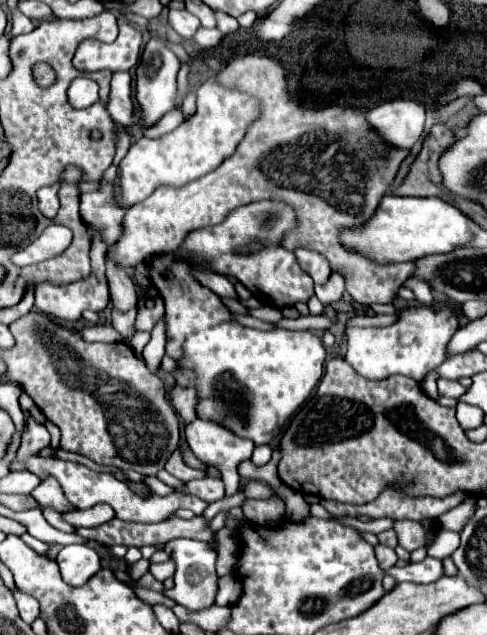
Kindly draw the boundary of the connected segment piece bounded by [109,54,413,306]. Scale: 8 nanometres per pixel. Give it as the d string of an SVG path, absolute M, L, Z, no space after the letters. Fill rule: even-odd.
M259 54L235 58L225 70L221 70L217 74L217 80L221 80L221 84L225 84L225 88L241 88L241 92L249 92L251 96L257 96L259 106L261 106L257 120L253 120L247 126L247 134L239 142L237 152L233 156L229 156L227 160L223 160L223 164L217 170L209 172L207 176L203 176L195 182L189 182L187 186L181 186L181 188L161 186L147 200L131 206L125 212L125 218L121 224L123 232L121 232L119 240L109 250L109 260L113 260L113 264L117 264L117 266L135 268L151 254L173 252L175 248L179 248L179 244L191 230L203 228L203 226L215 226L227 216L227 212L235 210L243 204L257 202L257 200L283 200L295 208L297 218L299 218L299 228L289 232L283 238L285 248L289 248L289 250L309 248L309 250L321 252L321 256L325 256L329 260L333 272L345 274L347 292L355 302L359 302L363 306L369 306L375 302L381 302L381 304L393 302L399 286L411 276L413 264L405 262L405 264L377 266L377 264L371 264L369 260L363 260L361 256L355 256L355 254L351 256L349 252L345 252L341 248L341 244L337 240L337 232L341 228L363 224L367 218L373 216L379 200L383 198L383 194L387 192L389 184L395 178L399 164L407 156L407 150L397 150L397 148L391 148L389 144L385 144L369 128L369 124L363 118L363 112L359 112L359 110L339 108L339 106L325 106L321 110L301 108L293 98L289 98L289 94L285 90L285 70L273 58L259 56ZM339 144L349 144L349 152L339 148Z

